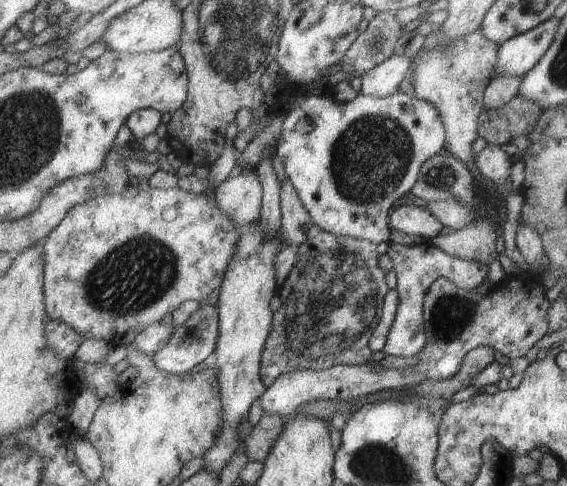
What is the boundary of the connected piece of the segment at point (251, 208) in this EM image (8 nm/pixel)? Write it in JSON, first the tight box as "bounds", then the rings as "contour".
{"bounds":[214,171,262,227],"contour":[[[242,171],[227,177],[215,187],[214,194],[218,209],[228,215],[236,227],[257,222],[262,190],[256,172]]]}

